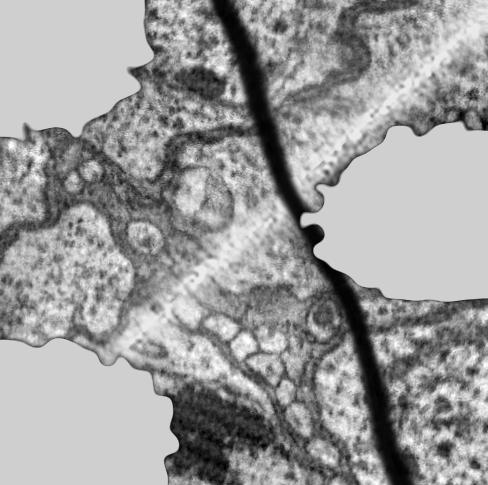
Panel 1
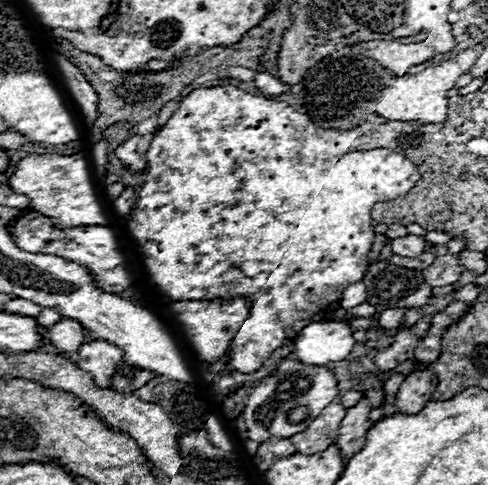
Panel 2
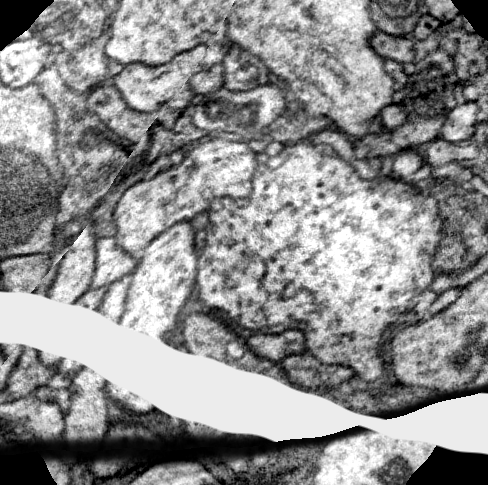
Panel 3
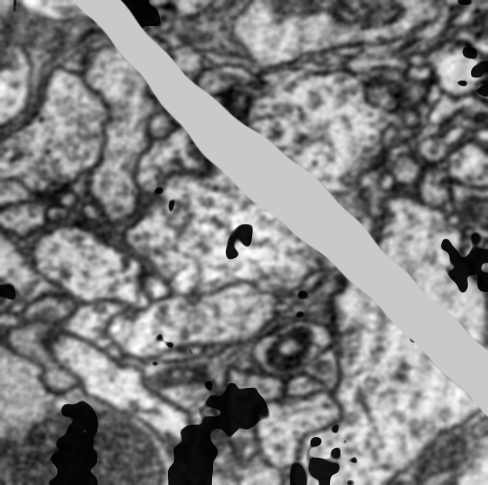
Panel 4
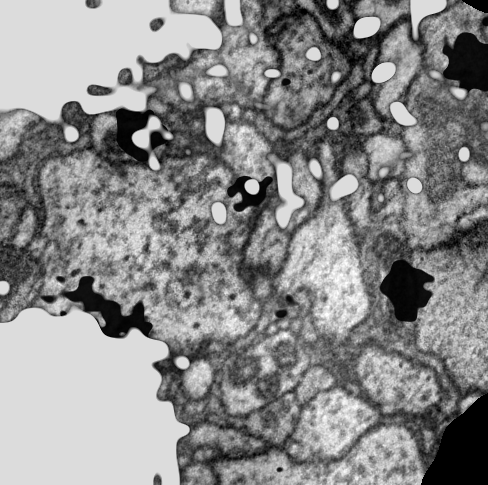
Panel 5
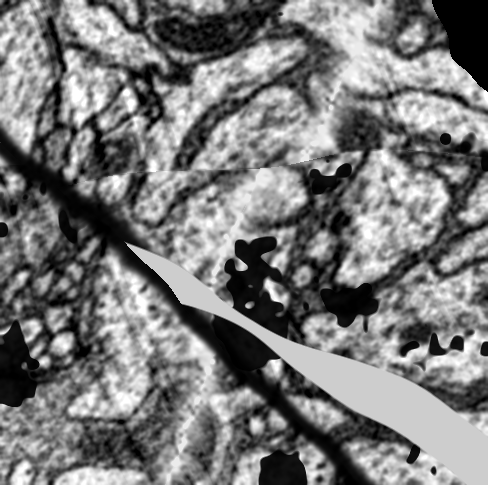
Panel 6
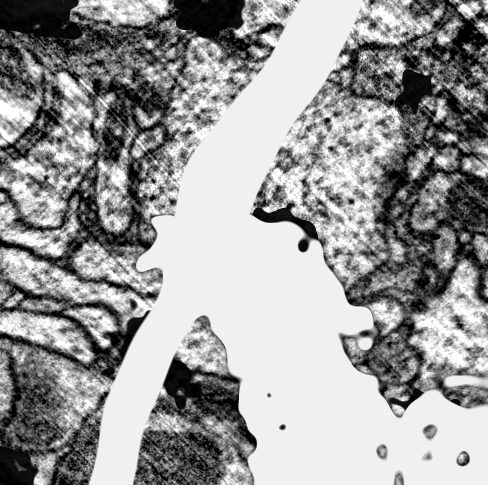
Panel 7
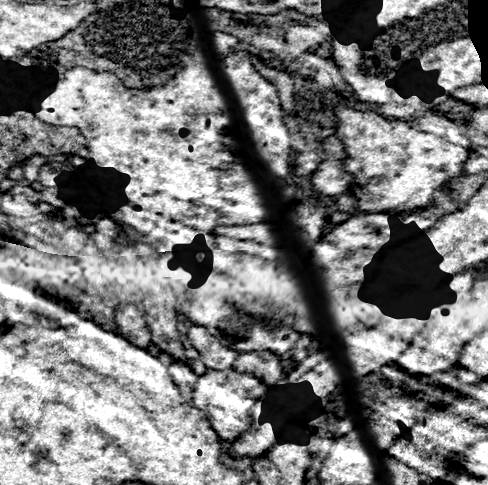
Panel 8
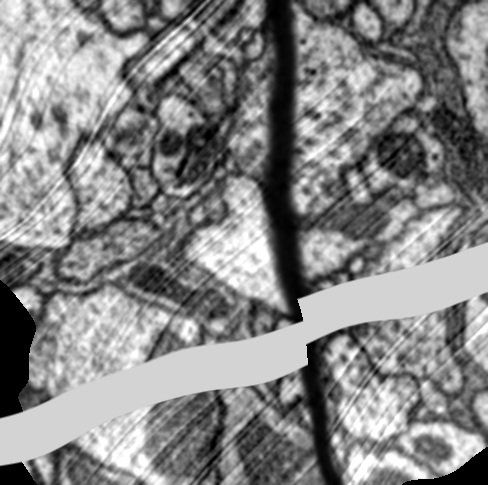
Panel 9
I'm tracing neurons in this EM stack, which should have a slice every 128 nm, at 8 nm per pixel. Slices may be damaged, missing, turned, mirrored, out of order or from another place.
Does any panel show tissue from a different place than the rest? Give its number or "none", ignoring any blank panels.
1

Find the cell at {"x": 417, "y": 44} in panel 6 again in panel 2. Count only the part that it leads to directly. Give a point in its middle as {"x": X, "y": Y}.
{"x": 67, "y": 336}

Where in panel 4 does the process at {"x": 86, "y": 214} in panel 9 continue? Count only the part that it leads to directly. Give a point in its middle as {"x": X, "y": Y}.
{"x": 281, "y": 423}

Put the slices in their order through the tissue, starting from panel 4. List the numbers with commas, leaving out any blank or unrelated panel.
4, 3, 7, 9, 5, 2, 8, 6

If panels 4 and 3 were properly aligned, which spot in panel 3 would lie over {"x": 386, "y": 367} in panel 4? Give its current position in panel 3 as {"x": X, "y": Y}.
{"x": 295, "y": 27}

